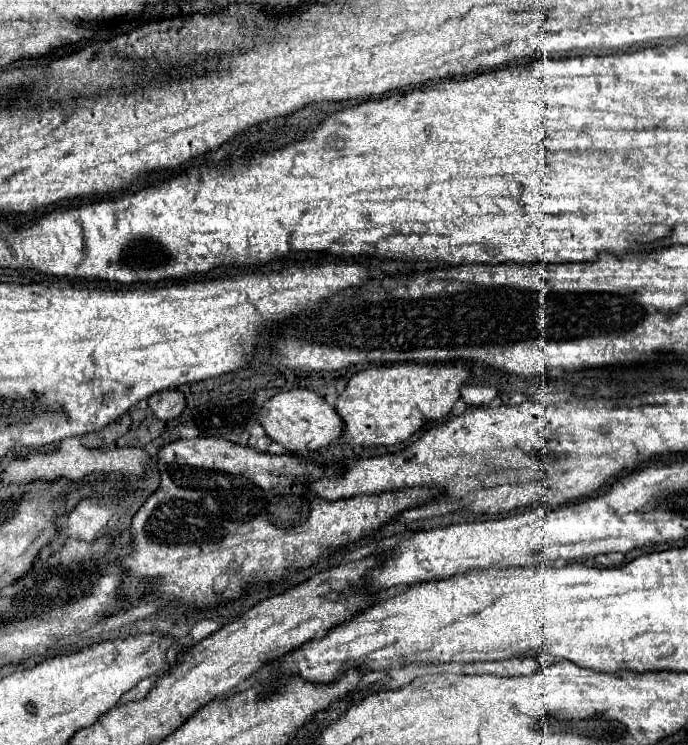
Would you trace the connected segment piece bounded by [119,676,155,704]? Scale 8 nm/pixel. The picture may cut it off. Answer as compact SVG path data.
M155 676L141 680L135 688L131 688L129 692L125 692L125 694L121 696L119 704L127 704L127 702L131 702L131 700L141 700L141 698L143 698L151 688L153 688L153 684L155 684Z

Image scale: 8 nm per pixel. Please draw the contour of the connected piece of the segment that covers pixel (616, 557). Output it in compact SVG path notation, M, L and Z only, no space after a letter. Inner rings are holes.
M603 554L603 556L595 556L595 562L599 566L621 566L623 554Z

